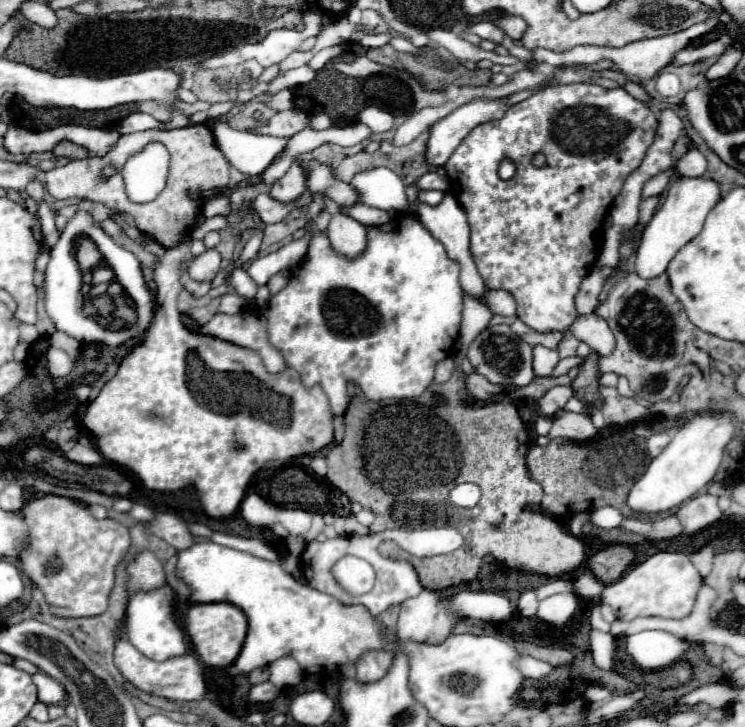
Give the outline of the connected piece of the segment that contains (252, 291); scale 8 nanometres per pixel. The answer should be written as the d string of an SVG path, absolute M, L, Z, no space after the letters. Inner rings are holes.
M237 268L231 276L231 286L245 298L245 300L253 300L257 294L257 284L249 278L249 274L243 268Z

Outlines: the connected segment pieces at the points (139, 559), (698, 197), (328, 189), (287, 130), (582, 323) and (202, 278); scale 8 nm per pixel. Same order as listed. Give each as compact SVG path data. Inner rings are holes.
M139 550L135 560L127 566L127 598L137 592L151 592L167 584L163 562L151 550Z
M679 176L669 186L669 194L663 202L663 208L645 226L643 240L641 240L641 246L637 252L635 272L643 278L655 278L655 276L663 274L667 270L667 264L677 254L677 250L683 248L689 240L693 240L701 232L705 216L719 202L719 198L721 198L721 188L713 178L709 178L709 176L699 176L699 178Z
M303 160L301 168L307 176L307 190L325 194L339 206L351 206L357 202L357 190L335 176L335 168L319 160Z
M287 110L287 112L273 116L265 126L259 128L259 132L261 134L277 134L277 136L293 136L307 126L309 126L309 118L305 114Z
M587 314L587 316L577 316L577 320L569 326L569 332L585 342L593 352L599 356L607 356L613 352L613 332L609 330L607 322L599 318L597 314Z
M207 250L205 254L193 258L189 266L189 276L197 282L211 282L219 272L219 264L221 264L221 254L217 250Z

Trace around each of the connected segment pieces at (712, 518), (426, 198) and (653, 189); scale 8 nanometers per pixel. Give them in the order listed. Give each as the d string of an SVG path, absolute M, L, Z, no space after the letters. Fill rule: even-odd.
M701 494L687 500L679 510L677 518L683 524L685 534L695 534L705 526L717 522L721 518L721 510L717 506L717 498L711 494Z
M419 190L419 202L427 202L429 206L437 206L443 200L443 192L439 190Z
M667 170L667 172L661 172L661 174L653 176L653 178L645 184L645 188L643 188L643 198L649 198L649 196L657 196L657 194L661 194L661 190L667 186L667 180L669 180L671 174L673 174L673 170Z

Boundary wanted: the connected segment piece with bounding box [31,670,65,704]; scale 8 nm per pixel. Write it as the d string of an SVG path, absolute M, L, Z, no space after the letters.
M35 672L33 676L33 682L35 682L35 686L37 686L37 690L39 690L39 700L41 702L45 702L45 704L55 704L55 702L59 702L59 700L63 700L63 696L65 696L65 688L57 682L57 680L53 680L53 678L49 678L45 672Z

